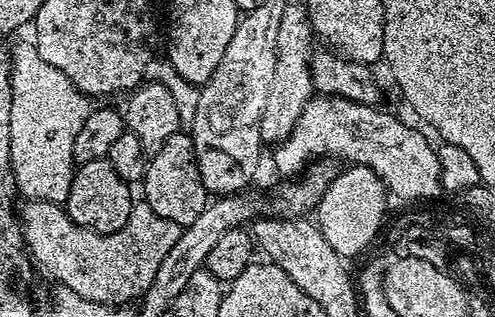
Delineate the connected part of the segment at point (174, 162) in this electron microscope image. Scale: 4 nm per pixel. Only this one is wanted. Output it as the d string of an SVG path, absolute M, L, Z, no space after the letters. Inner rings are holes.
M191 133L171 134L166 144L162 144L162 148L158 148L158 152L149 157L142 189L144 189L143 201L147 202L150 208L154 208L158 216L174 220L174 224L178 224L181 228L194 224L194 220L202 216L210 201L210 195L202 184L202 176L198 172Z

